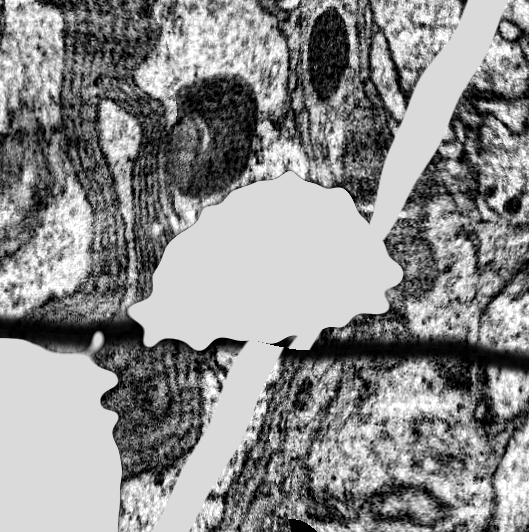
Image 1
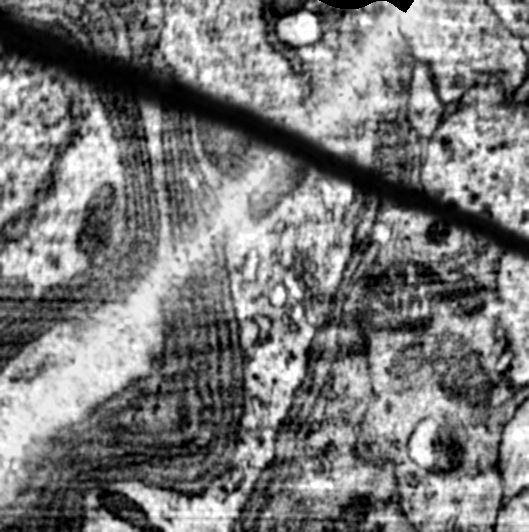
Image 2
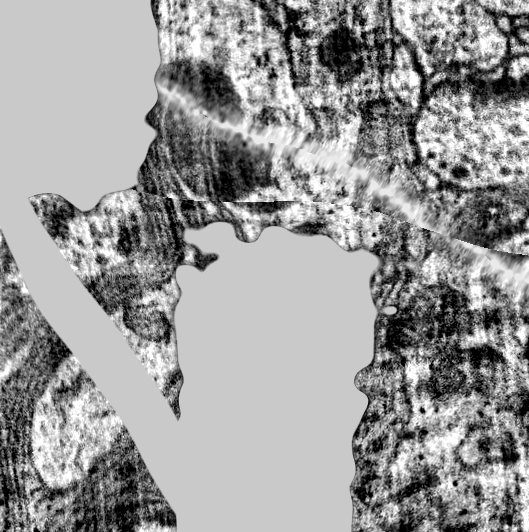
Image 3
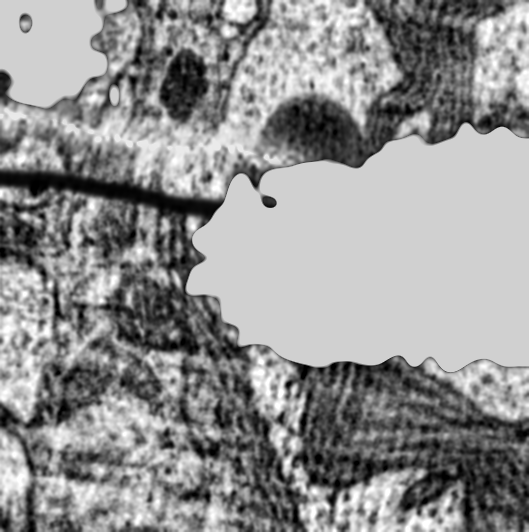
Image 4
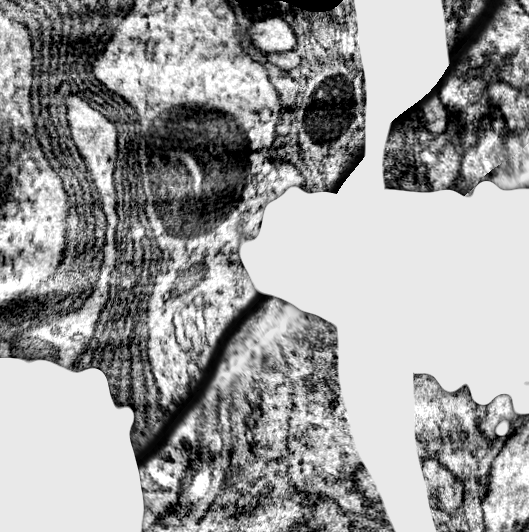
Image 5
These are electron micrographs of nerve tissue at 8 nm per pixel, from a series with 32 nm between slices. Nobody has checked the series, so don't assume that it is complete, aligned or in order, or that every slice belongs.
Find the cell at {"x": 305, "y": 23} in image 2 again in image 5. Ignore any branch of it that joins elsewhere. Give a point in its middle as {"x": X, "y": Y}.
{"x": 276, "y": 36}

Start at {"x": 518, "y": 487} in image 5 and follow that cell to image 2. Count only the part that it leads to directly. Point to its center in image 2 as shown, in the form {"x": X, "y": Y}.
{"x": 528, "y": 438}

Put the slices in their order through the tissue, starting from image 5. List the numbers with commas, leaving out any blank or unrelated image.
5, 1, 4, 3, 2

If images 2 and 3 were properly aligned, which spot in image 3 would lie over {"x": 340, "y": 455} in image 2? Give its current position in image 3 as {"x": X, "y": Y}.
{"x": 379, "y": 482}

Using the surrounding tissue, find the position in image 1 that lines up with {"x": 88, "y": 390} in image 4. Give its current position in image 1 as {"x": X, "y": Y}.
{"x": 445, "y": 368}

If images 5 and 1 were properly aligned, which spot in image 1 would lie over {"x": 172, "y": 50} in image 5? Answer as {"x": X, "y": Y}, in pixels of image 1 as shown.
{"x": 198, "y": 28}

